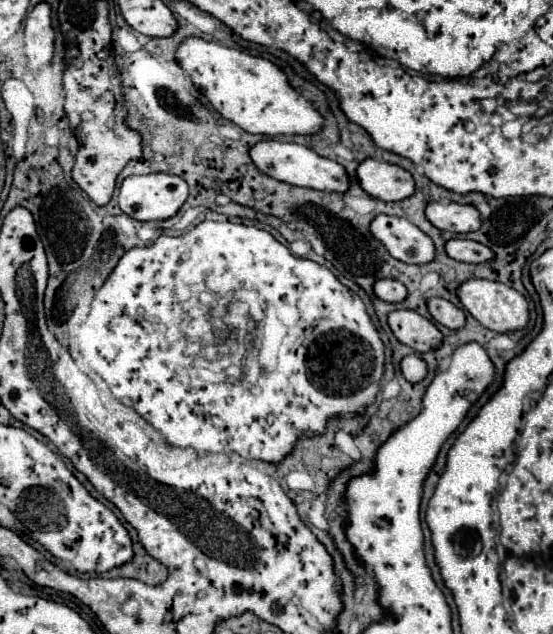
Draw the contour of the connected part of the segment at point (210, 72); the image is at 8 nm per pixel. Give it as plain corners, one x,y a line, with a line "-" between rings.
188,37
176,49
176,61
192,77
192,83
208,97
212,107
224,119
232,121
234,125
238,125
240,129
244,129
248,133
258,133
258,135
300,135
300,133
304,133
304,135
310,135
322,127
320,113
288,85
286,75
276,65
272,65
270,61
266,61
262,57
252,57
248,53
242,53
238,49
230,49
230,47
216,43
216,41

